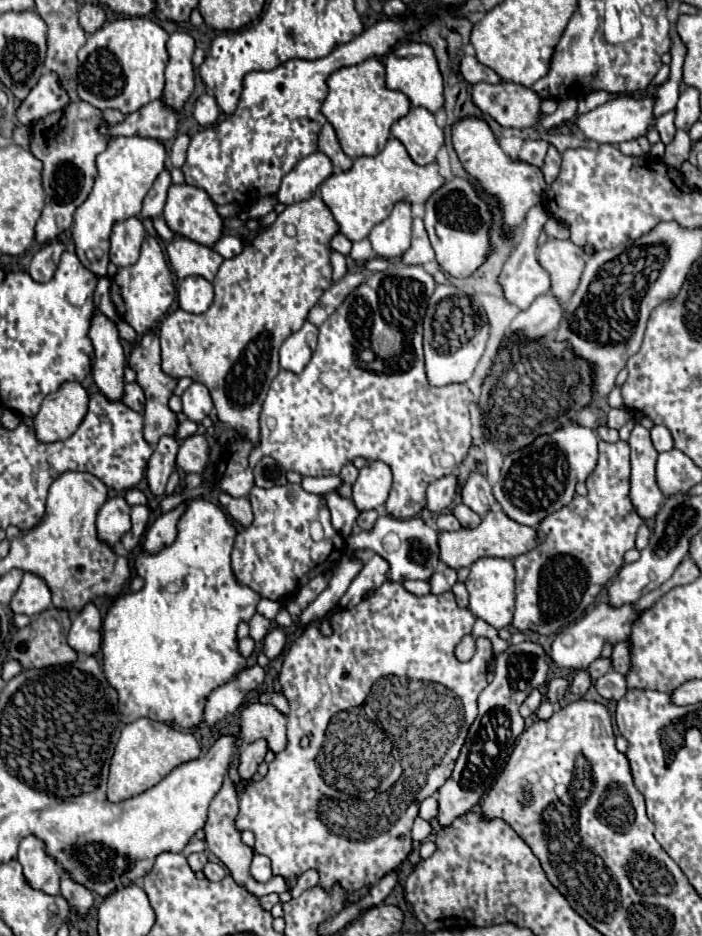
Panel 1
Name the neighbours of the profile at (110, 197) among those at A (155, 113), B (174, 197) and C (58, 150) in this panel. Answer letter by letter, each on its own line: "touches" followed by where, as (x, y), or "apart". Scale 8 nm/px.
A: touches (141, 136)
B: apart
C: touches (92, 184)

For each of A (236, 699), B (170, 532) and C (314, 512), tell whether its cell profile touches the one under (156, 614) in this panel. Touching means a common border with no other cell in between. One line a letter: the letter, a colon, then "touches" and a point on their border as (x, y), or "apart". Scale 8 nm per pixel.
A: touches (215, 689)
B: touches (173, 539)
C: touches (233, 573)

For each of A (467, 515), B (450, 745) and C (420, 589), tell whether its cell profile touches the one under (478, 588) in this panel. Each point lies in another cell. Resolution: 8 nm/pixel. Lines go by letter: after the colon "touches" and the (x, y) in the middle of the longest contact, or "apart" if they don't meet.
A: apart
B: touches (471, 612)
C: apart

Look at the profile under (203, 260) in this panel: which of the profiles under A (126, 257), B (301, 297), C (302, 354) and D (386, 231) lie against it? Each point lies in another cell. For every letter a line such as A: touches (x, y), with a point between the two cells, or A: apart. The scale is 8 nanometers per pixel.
A: apart
B: touches (217, 271)
C: apart
D: apart

